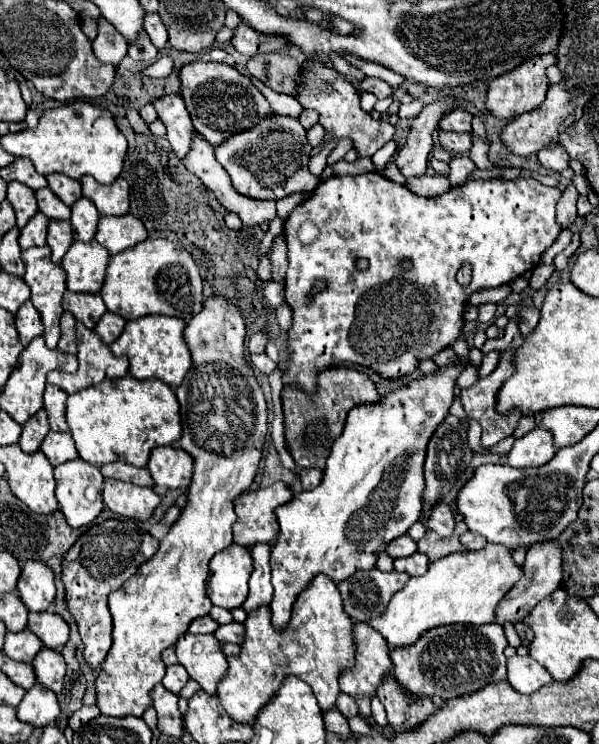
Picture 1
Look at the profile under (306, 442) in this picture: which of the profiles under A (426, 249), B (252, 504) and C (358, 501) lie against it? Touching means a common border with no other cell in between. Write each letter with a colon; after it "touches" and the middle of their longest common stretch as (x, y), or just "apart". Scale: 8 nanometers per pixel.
A: touches (315, 378)
B: apart
C: touches (344, 425)

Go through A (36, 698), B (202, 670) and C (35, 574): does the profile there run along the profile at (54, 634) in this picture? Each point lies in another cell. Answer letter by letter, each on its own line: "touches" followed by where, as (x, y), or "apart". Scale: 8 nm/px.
A: apart
B: apart
C: touches (38, 611)

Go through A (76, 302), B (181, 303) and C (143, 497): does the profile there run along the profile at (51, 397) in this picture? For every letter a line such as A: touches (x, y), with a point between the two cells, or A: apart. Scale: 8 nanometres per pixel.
A: apart
B: apart
C: apart

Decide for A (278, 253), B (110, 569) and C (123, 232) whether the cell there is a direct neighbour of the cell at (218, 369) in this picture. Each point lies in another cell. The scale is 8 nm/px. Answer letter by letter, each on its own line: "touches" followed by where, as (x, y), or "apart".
A: apart
B: touches (108, 605)
C: apart

